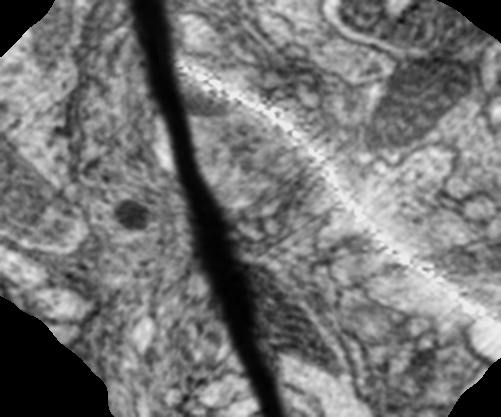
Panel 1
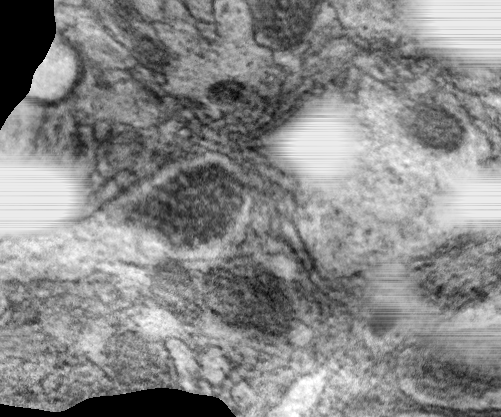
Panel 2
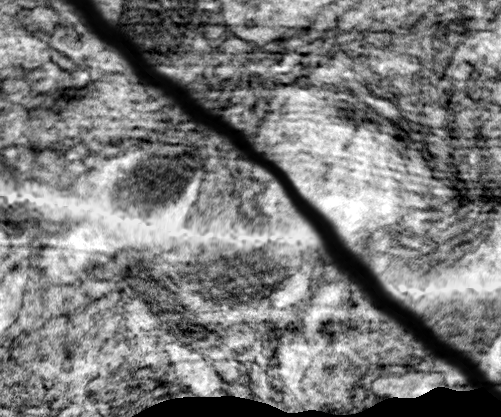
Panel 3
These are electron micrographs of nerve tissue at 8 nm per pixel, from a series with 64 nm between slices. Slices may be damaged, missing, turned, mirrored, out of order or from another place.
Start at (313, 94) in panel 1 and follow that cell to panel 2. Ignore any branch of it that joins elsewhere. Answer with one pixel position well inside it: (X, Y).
(370, 65)

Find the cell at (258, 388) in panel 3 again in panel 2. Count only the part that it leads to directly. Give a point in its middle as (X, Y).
(244, 395)

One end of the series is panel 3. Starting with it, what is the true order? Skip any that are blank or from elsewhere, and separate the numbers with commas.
3, 2, 1

